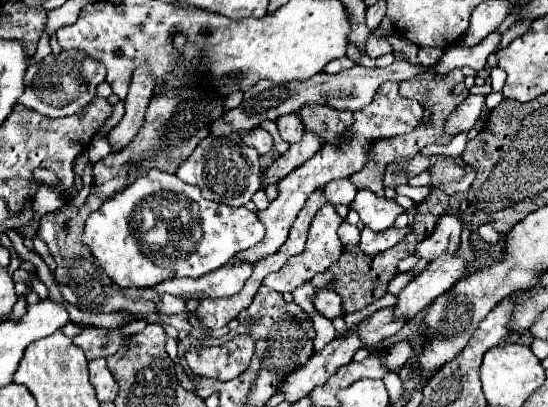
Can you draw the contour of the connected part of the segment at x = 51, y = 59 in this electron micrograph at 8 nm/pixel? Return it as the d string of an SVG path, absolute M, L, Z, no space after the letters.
M63 50L61 54L49 54L37 64L31 64L25 74L25 92L19 102L47 118L63 118L77 114L81 108L91 104L95 88L105 82L105 70L95 58L87 58L83 50Z

